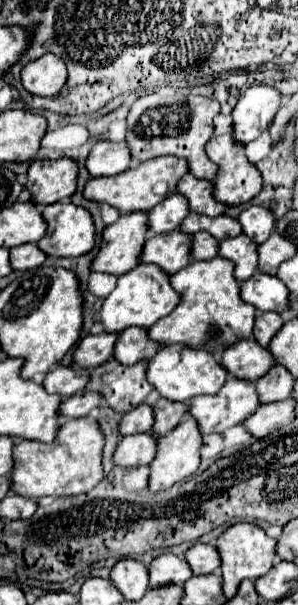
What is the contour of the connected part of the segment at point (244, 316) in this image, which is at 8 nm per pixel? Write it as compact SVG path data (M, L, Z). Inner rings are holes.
M217 256L207 262L191 262L175 272L169 278L169 284L177 294L181 294L181 302L169 316L157 320L157 324L149 328L149 340L161 346L185 344L189 348L207 350L211 356L221 358L225 348L251 336L257 310L241 300L239 284L233 280L233 264L229 264L229 260L221 260Z

